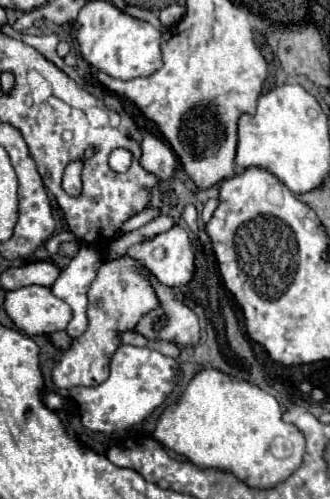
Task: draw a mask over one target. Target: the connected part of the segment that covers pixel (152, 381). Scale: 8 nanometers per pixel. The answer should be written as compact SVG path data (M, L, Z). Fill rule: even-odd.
M123 344L111 360L109 378L99 386L71 388L71 398L79 406L83 428L91 432L111 434L141 424L171 394L175 378L177 378L177 362L173 358L163 356L161 352L151 348L137 348Z

